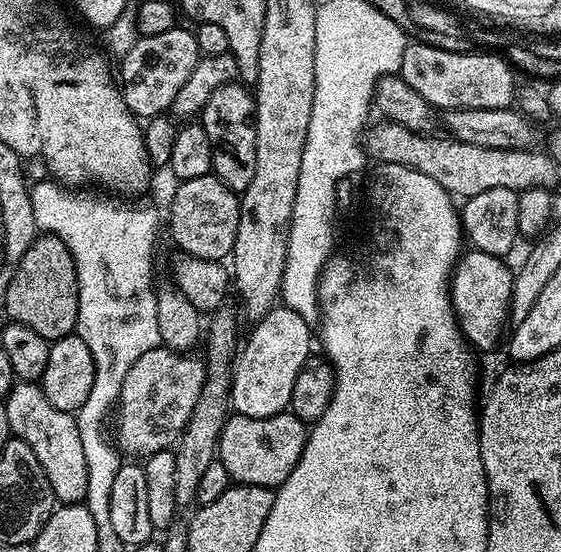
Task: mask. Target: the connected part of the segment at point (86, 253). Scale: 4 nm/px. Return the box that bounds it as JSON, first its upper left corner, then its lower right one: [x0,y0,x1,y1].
[32,182,161,498]

